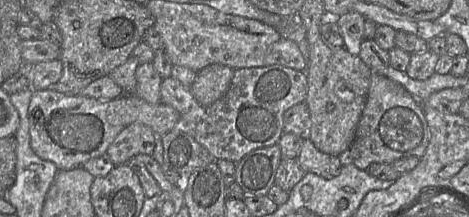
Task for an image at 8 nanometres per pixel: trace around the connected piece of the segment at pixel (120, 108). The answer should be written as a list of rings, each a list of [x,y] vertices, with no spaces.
[[[52,89],[33,91],[29,108],[30,145],[34,153],[53,162],[59,170],[69,170],[106,153],[107,148],[126,126],[142,123],[159,136],[171,131],[179,112],[163,103],[150,104],[135,95],[99,100],[82,95],[66,95]]]

